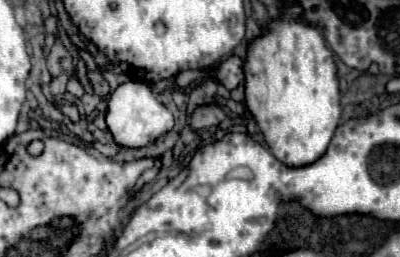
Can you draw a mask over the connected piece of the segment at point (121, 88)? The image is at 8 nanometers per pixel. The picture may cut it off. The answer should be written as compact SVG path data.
M129 80L125 84L119 84L111 92L107 108L107 128L119 146L143 148L173 128L173 114L151 94L145 82Z

